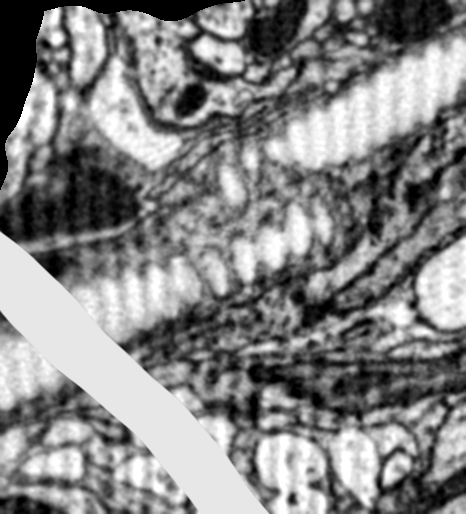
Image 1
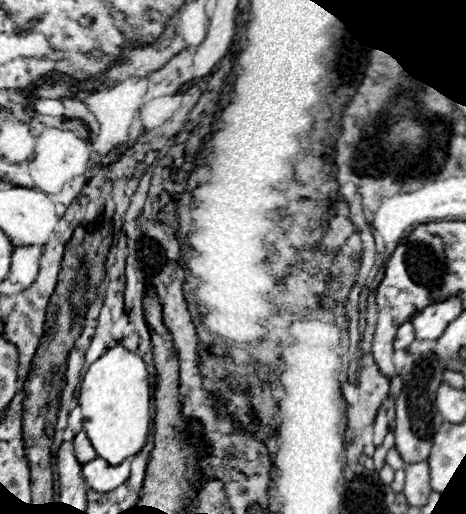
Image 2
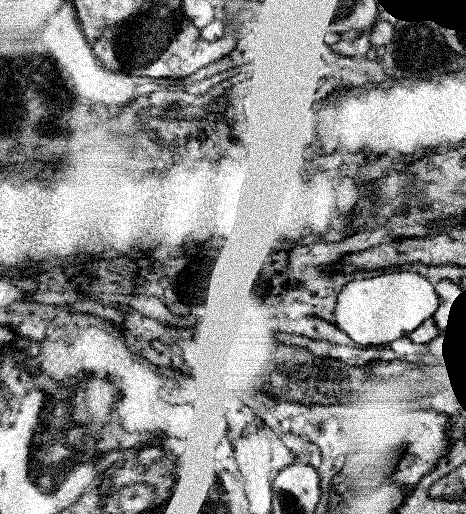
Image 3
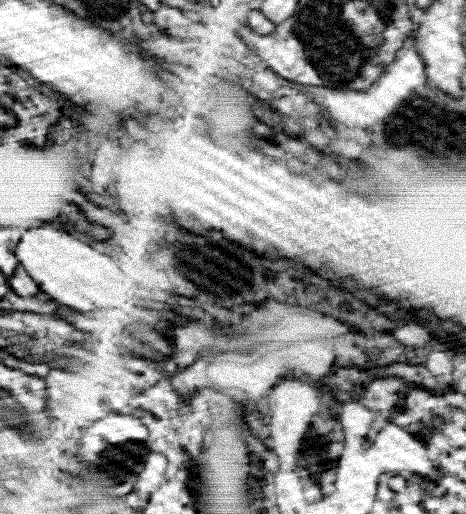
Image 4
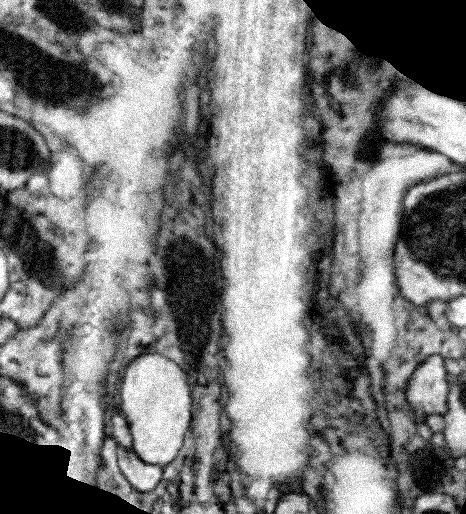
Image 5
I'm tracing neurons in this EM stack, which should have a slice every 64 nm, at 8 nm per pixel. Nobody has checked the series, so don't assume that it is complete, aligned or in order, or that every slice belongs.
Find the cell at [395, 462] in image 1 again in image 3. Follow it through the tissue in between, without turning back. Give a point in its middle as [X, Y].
[296, 493]

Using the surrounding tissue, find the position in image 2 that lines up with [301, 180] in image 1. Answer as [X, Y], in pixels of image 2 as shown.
[282, 306]

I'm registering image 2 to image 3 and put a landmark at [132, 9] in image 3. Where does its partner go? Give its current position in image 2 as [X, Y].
[457, 262]

